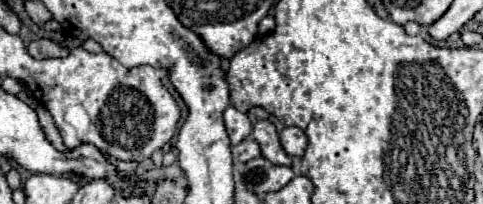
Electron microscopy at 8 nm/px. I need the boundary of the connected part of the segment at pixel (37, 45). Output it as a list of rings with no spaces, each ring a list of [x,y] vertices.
[[[38,38],[38,40],[32,40],[28,44],[28,52],[42,60],[42,58],[64,58],[70,50],[68,48],[62,48],[60,44],[56,44],[54,40],[46,40],[46,38]]]

